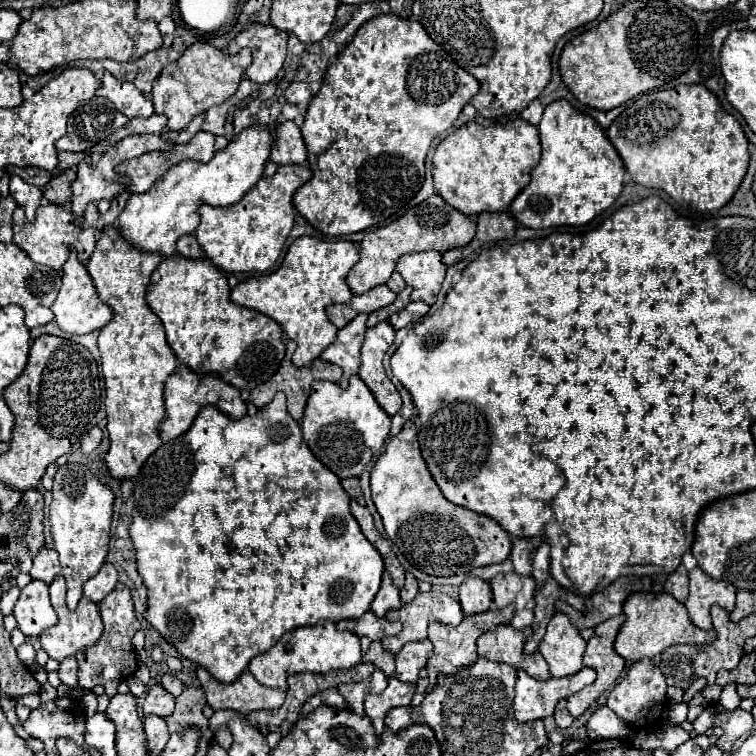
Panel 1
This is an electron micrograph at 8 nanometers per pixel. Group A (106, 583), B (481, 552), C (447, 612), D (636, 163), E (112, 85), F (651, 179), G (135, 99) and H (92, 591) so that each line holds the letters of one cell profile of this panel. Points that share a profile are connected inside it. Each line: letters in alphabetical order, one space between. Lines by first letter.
A H
B
C
D F
E G

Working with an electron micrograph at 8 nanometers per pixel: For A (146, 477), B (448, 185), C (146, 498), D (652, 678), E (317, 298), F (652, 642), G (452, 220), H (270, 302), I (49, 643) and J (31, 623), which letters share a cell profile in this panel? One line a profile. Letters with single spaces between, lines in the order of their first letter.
A C
B
D
E H
F
G
I
J

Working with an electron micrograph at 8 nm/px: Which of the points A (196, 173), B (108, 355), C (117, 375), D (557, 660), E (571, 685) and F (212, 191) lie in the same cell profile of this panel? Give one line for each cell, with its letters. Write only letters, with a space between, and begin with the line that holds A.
A F
B C
D
E

